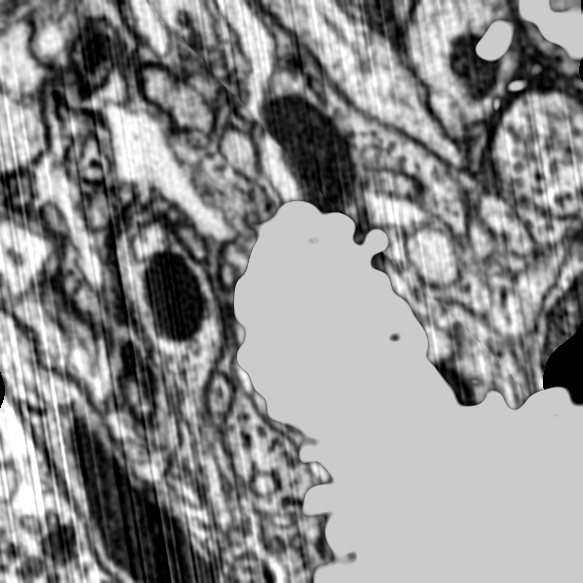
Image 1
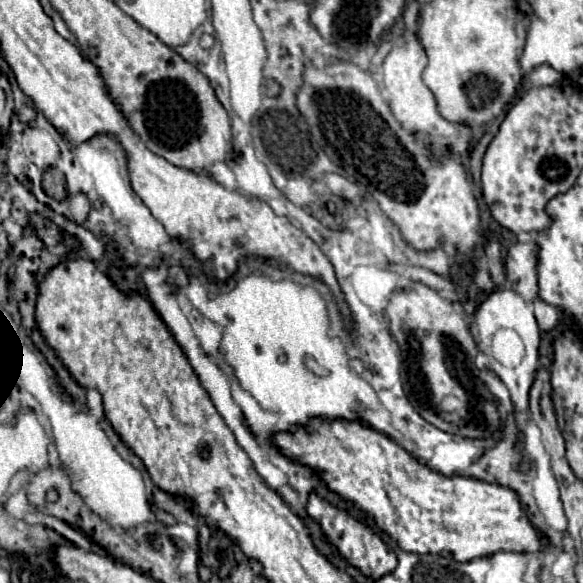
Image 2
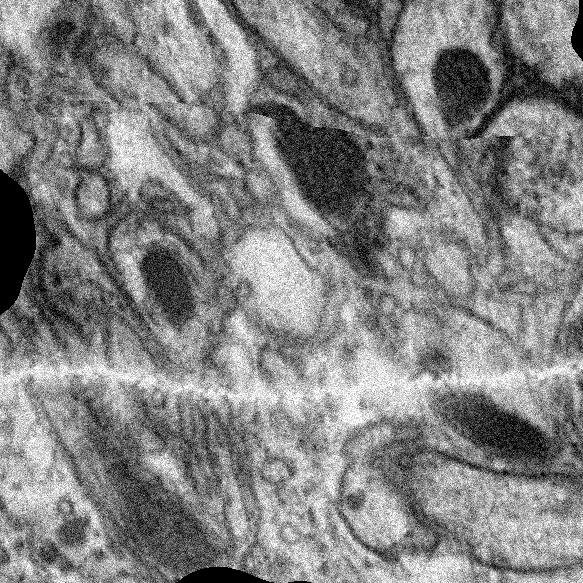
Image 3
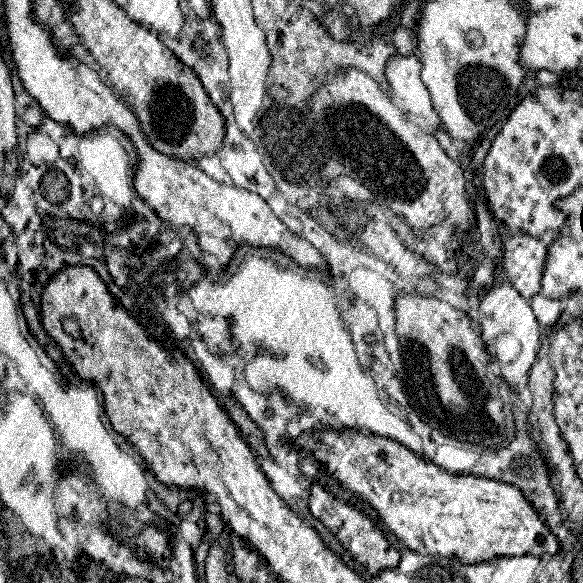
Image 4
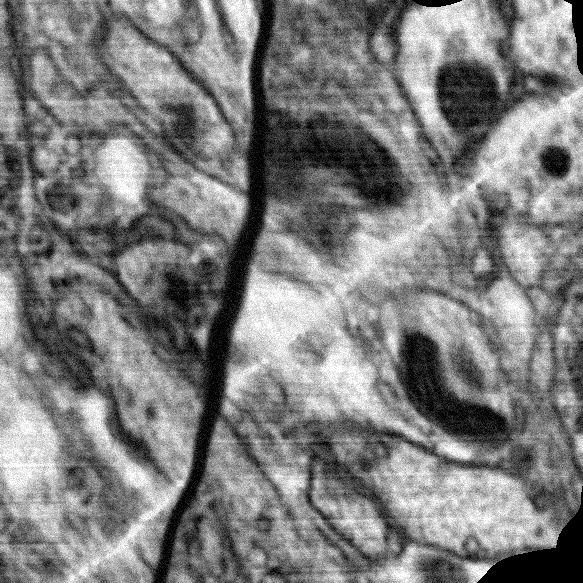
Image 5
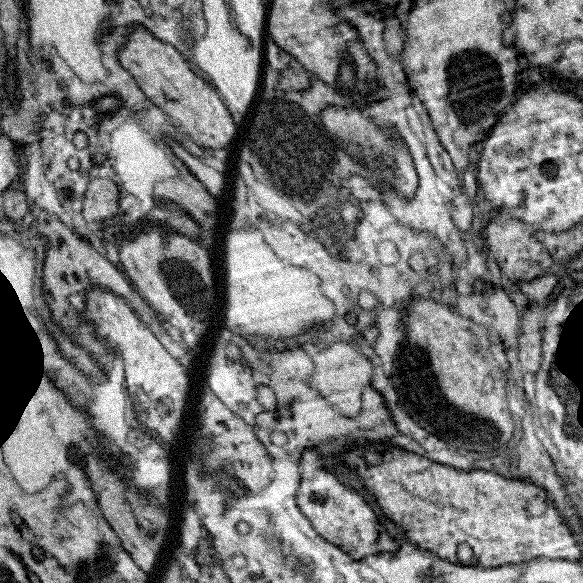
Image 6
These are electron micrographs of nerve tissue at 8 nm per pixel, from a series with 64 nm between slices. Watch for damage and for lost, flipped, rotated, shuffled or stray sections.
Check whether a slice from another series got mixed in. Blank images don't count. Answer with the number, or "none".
none

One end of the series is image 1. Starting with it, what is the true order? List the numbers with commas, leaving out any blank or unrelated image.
1, 3, 6, 5, 4, 2

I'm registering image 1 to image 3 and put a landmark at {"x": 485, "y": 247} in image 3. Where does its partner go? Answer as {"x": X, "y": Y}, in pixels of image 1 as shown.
{"x": 466, "y": 234}

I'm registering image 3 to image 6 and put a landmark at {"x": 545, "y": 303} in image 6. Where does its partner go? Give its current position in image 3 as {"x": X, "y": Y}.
{"x": 562, "y": 306}

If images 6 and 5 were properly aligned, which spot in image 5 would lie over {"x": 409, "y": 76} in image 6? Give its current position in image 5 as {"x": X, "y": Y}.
{"x": 400, "y": 83}

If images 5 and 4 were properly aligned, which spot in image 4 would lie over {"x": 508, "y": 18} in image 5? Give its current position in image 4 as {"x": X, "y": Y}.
{"x": 524, "y": 12}

